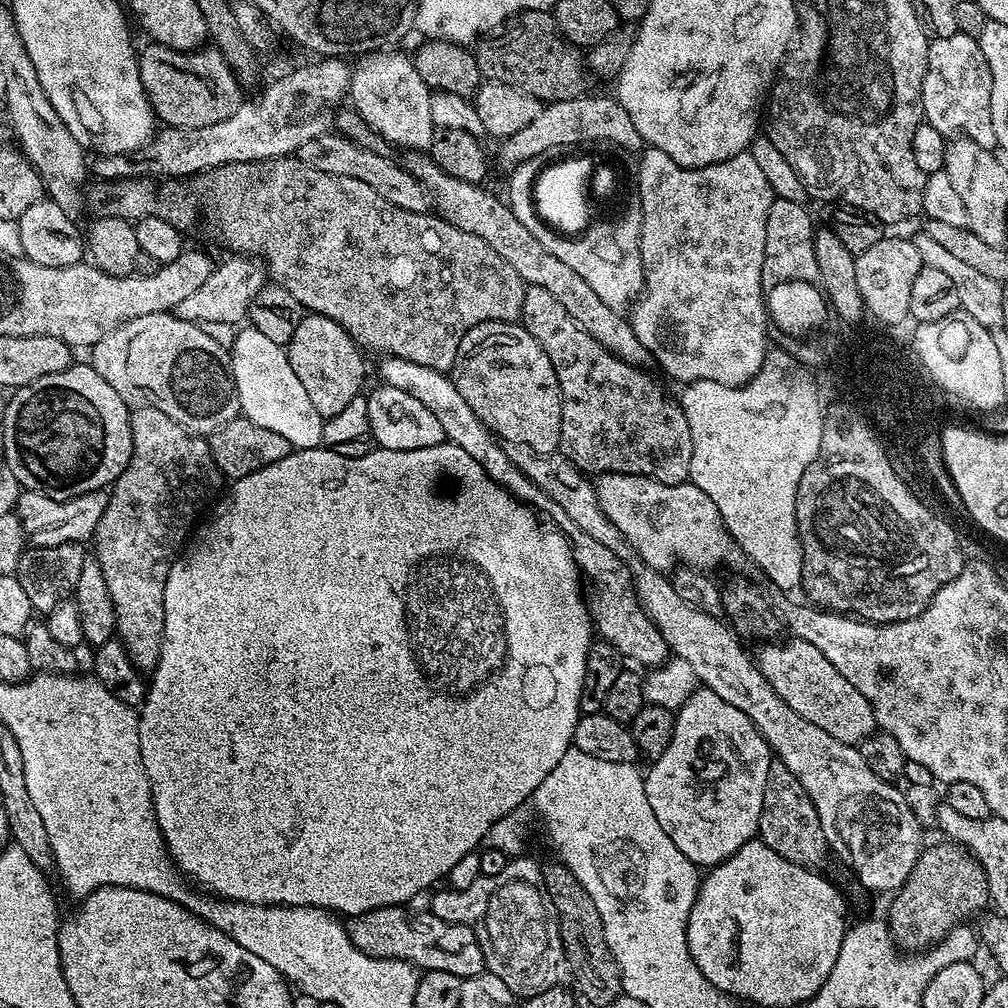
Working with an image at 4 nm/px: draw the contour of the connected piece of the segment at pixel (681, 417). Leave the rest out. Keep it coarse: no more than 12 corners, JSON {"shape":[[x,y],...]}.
{"shape":[[527,285],[520,320],[585,474],[683,484],[688,414]]}

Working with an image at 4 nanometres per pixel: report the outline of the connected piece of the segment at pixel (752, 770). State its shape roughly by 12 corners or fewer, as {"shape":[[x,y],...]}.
{"shape":[[703,686],[644,776],[691,864],[757,835],[774,753]]}

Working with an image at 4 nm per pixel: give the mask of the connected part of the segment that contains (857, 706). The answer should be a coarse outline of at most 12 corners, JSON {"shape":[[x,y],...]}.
{"shape":[[788,638],[758,663],[794,714],[843,744],[877,731],[872,703],[826,654]]}

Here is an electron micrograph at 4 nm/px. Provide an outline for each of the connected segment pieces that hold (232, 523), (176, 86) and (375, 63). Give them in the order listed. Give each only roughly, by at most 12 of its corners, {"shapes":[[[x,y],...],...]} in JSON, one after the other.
{"shapes":[[[451,442],[167,582],[173,865],[351,918],[573,747],[594,617]],[[215,46],[138,56],[152,111],[167,127],[214,126],[242,103]],[[398,50],[352,68],[350,100],[377,137],[428,150],[432,92]]]}

